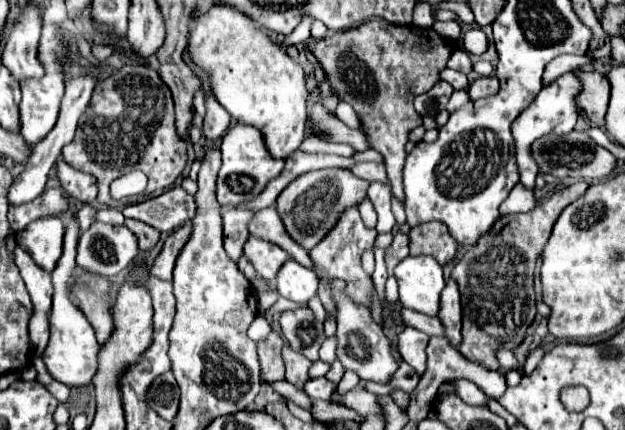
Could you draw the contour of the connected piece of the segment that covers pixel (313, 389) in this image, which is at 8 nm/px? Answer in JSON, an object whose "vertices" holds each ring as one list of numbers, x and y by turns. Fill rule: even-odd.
{"vertices":[[313,378,307,382,305,386,305,392,311,396,311,398,319,398,319,400,331,400,331,390,335,388,333,382,329,382,327,378]]}

